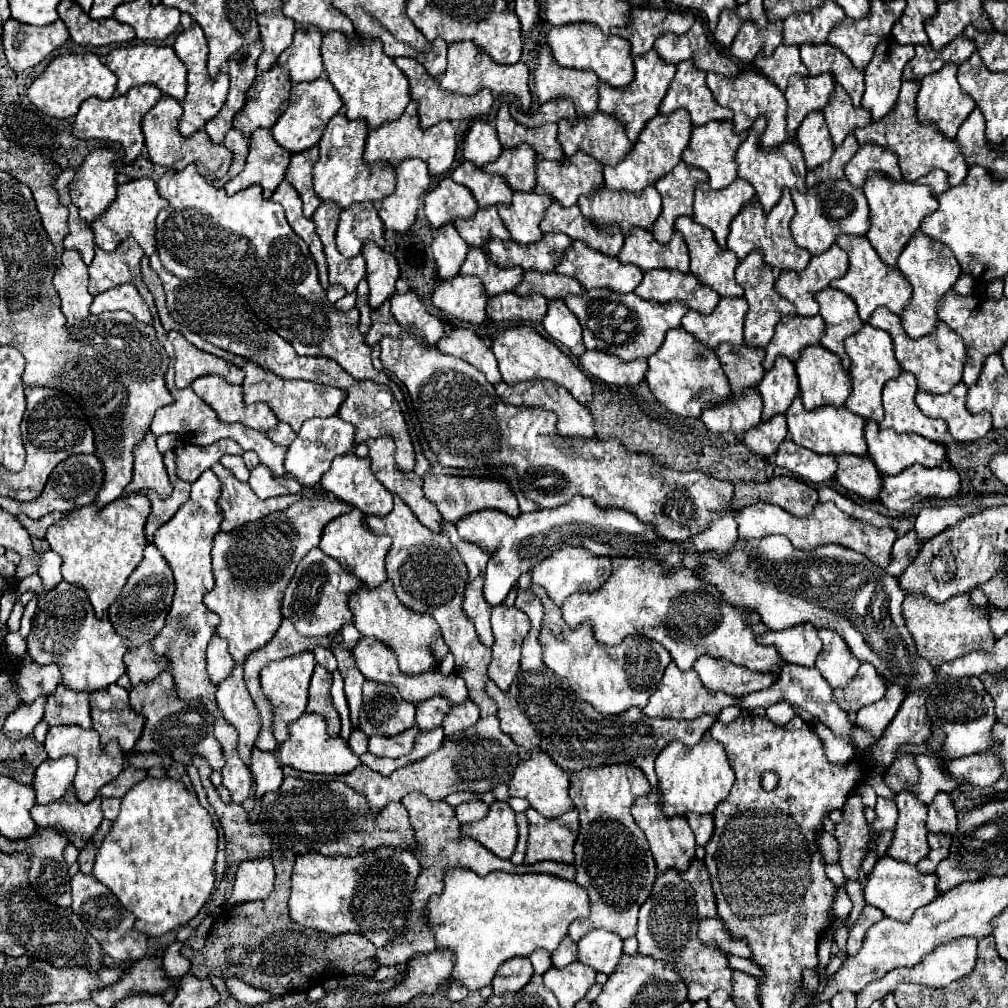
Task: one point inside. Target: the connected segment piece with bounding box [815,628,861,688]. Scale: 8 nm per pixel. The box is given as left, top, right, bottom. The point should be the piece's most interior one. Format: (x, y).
(837, 663)

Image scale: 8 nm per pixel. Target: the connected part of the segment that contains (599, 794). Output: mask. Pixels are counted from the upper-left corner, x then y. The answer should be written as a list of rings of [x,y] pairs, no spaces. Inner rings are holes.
[[[629,764],[583,768],[571,774],[569,796],[581,820],[579,838],[575,842],[577,884],[587,890],[591,904],[591,914],[569,926],[573,942],[579,942],[579,938],[595,928],[611,930],[621,938],[635,936],[637,912],[651,892],[657,870],[647,838],[631,816],[631,804],[635,798],[649,792],[651,786],[647,776]]]

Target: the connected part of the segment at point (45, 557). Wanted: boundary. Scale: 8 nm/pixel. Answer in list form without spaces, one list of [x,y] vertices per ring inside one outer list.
[[[47,550],[39,556],[39,568],[37,568],[37,574],[41,576],[43,580],[43,590],[49,592],[53,590],[55,586],[59,586],[63,582],[63,576],[61,576],[61,564],[63,560],[53,552],[53,550]]]

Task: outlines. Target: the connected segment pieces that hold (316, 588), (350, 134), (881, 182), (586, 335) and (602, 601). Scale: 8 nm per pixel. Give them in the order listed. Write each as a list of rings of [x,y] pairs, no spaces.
[[[313,548],[299,562],[291,584],[285,590],[281,612],[293,622],[301,636],[331,636],[353,620],[353,614],[347,606],[347,596],[359,586],[361,580],[347,572],[335,558],[323,554],[319,548]]]
[[[345,114],[333,116],[319,140],[319,160],[313,170],[313,182],[315,182],[315,192],[321,200],[333,200],[341,208],[347,208],[355,202],[365,202],[365,200],[383,200],[391,190],[395,190],[395,168],[387,166],[387,162],[375,162],[369,166],[363,158],[365,150],[365,140],[367,140],[367,122],[365,120],[349,120]]]
[[[871,172],[867,174],[863,192],[869,204],[869,230],[865,238],[871,242],[883,262],[887,262],[889,266],[897,266],[899,254],[907,246],[911,234],[919,230],[921,220],[937,210],[933,188],[927,184],[921,186],[913,182],[895,182],[883,172]]]
[[[591,288],[581,296],[567,294],[565,298],[569,310],[579,318],[583,328],[583,342],[589,350],[603,350],[607,354],[615,354],[629,362],[631,358],[649,358],[661,346],[665,332],[681,326],[681,318],[687,312],[683,302],[667,302],[659,304],[655,300],[643,300],[637,294],[621,294],[611,288]]]
[[[613,558],[613,574],[599,590],[589,594],[569,596],[563,602],[561,610],[563,610],[565,622],[571,628],[575,628],[577,624],[591,620],[597,642],[603,642],[607,646],[615,646],[625,636],[635,632],[651,640],[657,640],[661,646],[669,650],[679,670],[693,668],[693,662],[703,654],[709,654],[711,658],[725,658],[733,664],[745,666],[755,672],[779,670],[781,656],[775,650],[775,646],[763,646],[757,642],[757,636],[765,632],[765,626],[763,622],[759,622],[757,614],[747,614],[747,612],[735,610],[733,606],[727,606],[725,598],[713,586],[707,586],[707,582],[699,582],[699,578],[695,578],[689,570],[679,570],[679,574],[663,574],[657,568],[659,568],[659,562],[643,562],[641,558]]]

